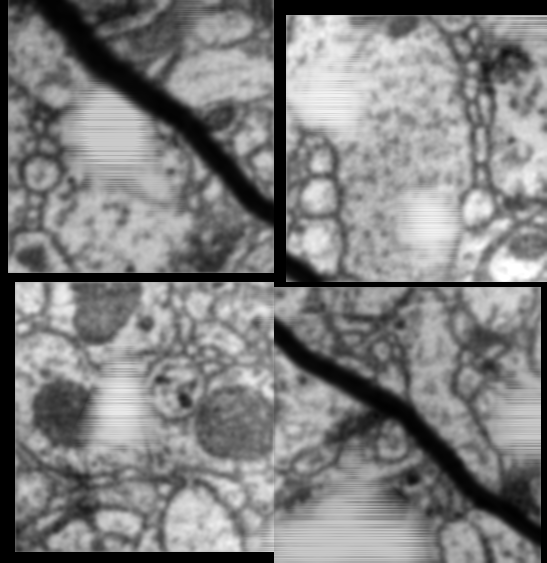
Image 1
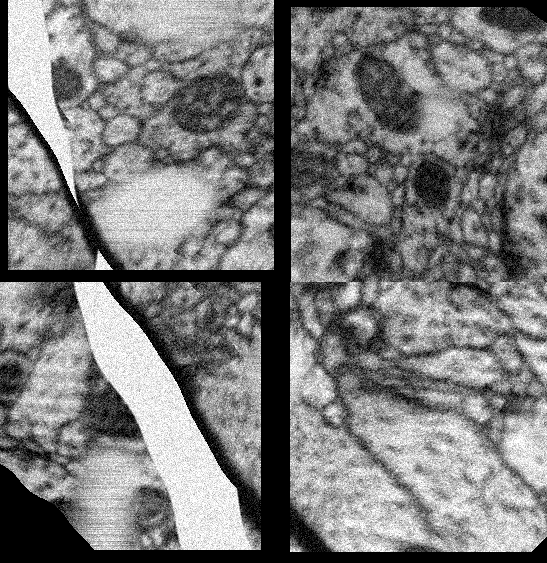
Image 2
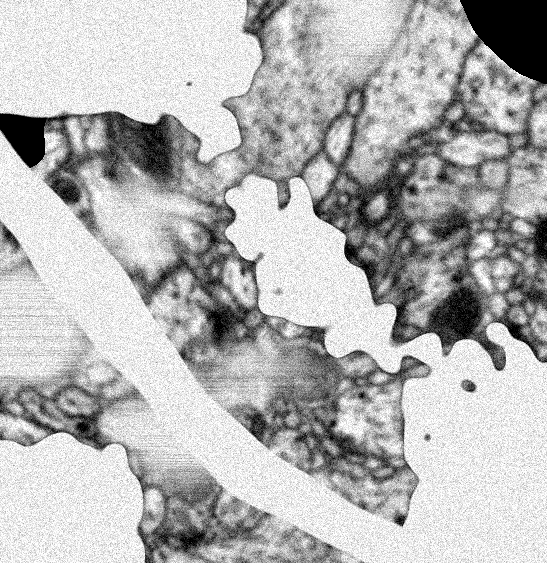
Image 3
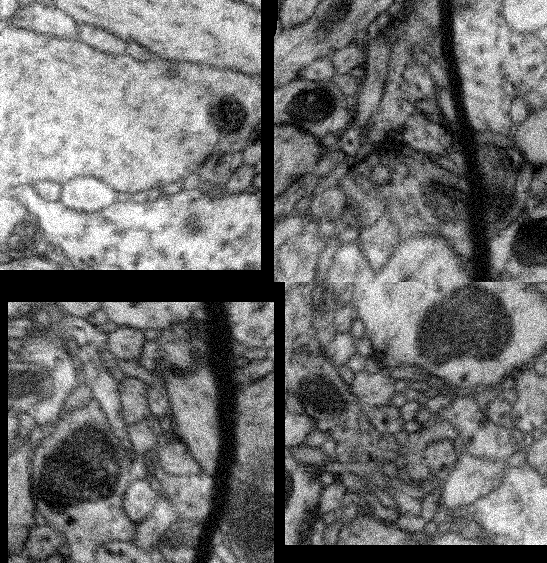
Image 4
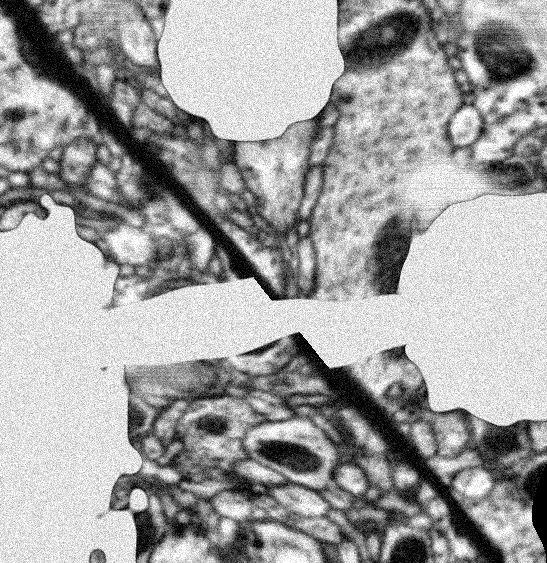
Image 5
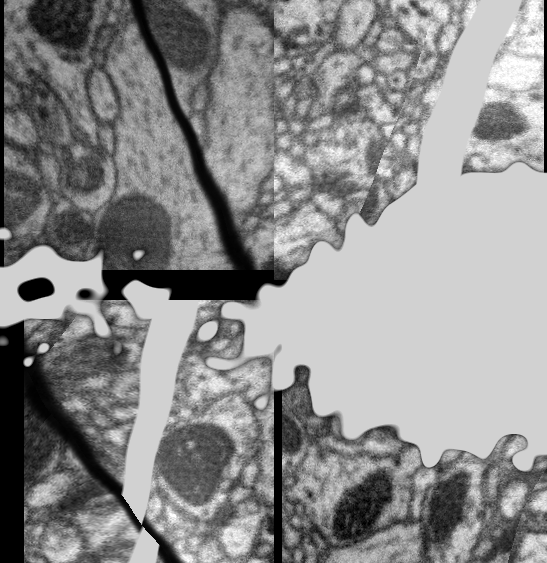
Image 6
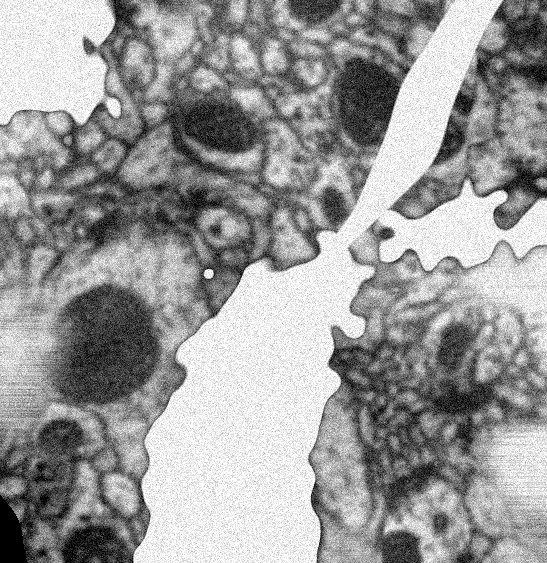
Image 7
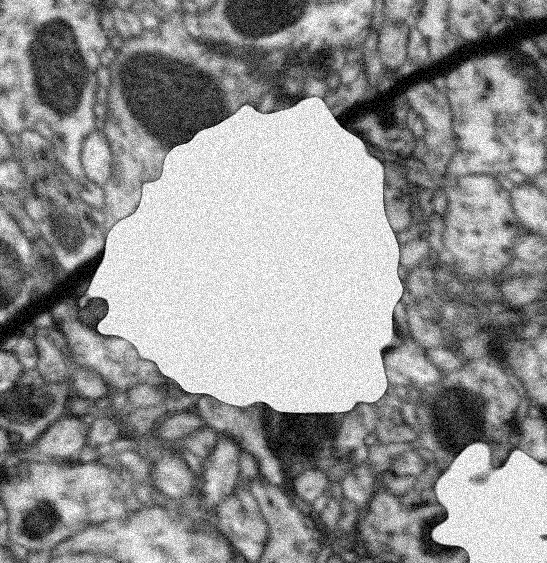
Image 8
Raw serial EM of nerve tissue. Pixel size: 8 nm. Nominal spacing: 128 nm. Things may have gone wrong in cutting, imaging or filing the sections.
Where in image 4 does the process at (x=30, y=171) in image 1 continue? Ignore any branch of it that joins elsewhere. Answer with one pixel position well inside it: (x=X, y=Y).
(x=375, y=244)

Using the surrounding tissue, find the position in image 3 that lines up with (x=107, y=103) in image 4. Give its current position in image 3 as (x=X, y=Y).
(x=306, y=85)

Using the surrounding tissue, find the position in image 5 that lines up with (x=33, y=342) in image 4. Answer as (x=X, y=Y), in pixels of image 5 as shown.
(x=372, y=559)

